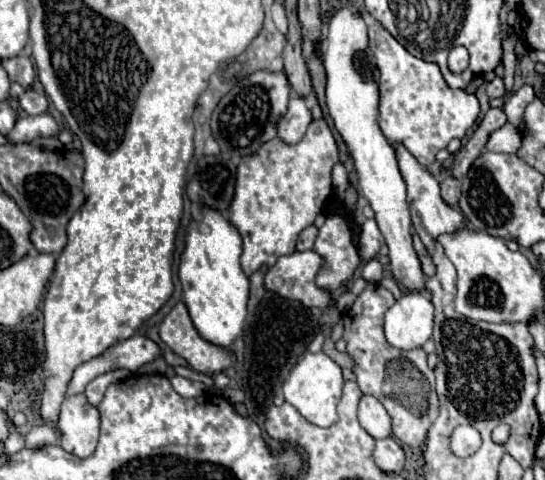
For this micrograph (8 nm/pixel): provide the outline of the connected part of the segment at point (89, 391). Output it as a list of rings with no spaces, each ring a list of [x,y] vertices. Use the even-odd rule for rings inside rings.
[[[111,371],[111,373],[105,373],[105,375],[95,377],[95,379],[87,385],[87,389],[85,389],[87,399],[89,399],[93,405],[97,405],[97,403],[103,399],[105,389],[107,389],[111,383],[123,381],[125,377],[129,377],[129,373],[127,373],[127,371]],[[93,395],[97,395],[97,397],[93,397]]]

